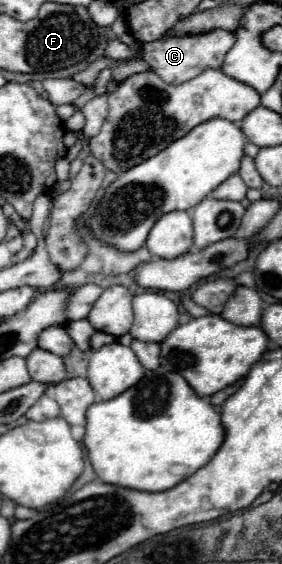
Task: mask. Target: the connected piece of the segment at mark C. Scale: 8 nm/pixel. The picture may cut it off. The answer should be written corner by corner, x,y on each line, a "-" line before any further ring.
212,30
212,32
188,34
188,36
168,36
168,34
164,34
154,42
134,42
134,44
126,44
126,42
116,38
116,40
110,40
106,44
104,56
112,58
112,60
118,60
118,62
140,58
164,82
184,84
184,82
200,76
200,72
204,72
208,68
220,68
222,62
224,62
224,56
228,54
228,50
232,48
234,42
236,42
234,32
228,32
228,30

